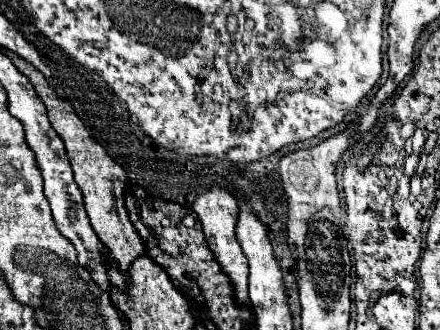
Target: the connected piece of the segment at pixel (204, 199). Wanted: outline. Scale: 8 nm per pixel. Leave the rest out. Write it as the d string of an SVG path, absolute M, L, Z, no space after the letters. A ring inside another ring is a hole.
M214 188L214 192L206 192L206 196L198 196L198 200L194 202L192 210L198 214L206 242L210 246L210 250L214 252L222 272L230 278L232 288L234 288L234 300L242 306L250 306L248 300L248 284L246 284L246 256L242 256L242 248L236 240L236 220L238 220L238 204L236 200L230 196L230 192L218 192L218 188Z

